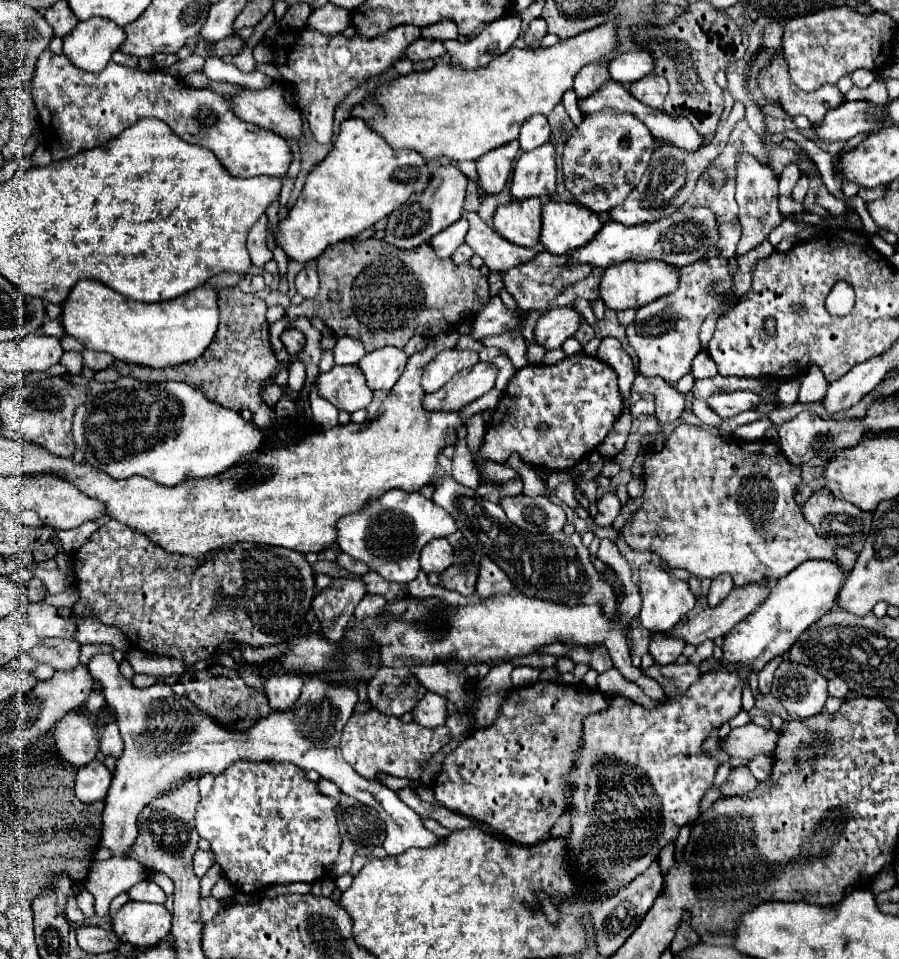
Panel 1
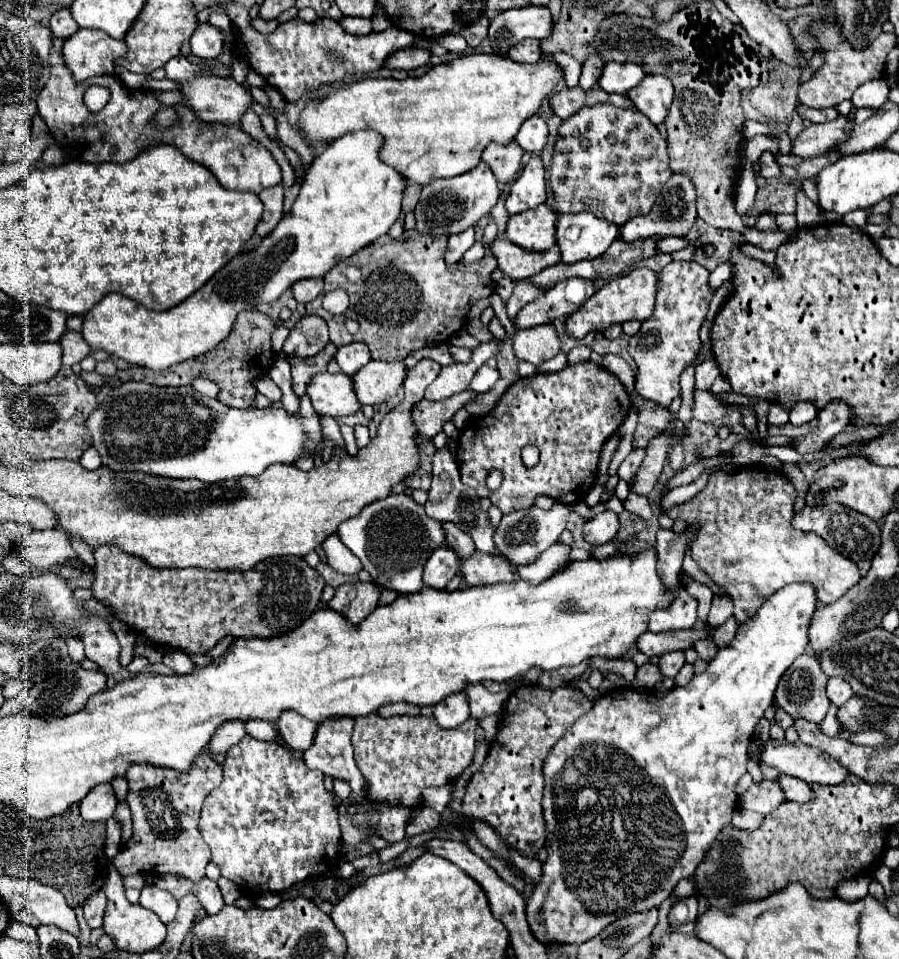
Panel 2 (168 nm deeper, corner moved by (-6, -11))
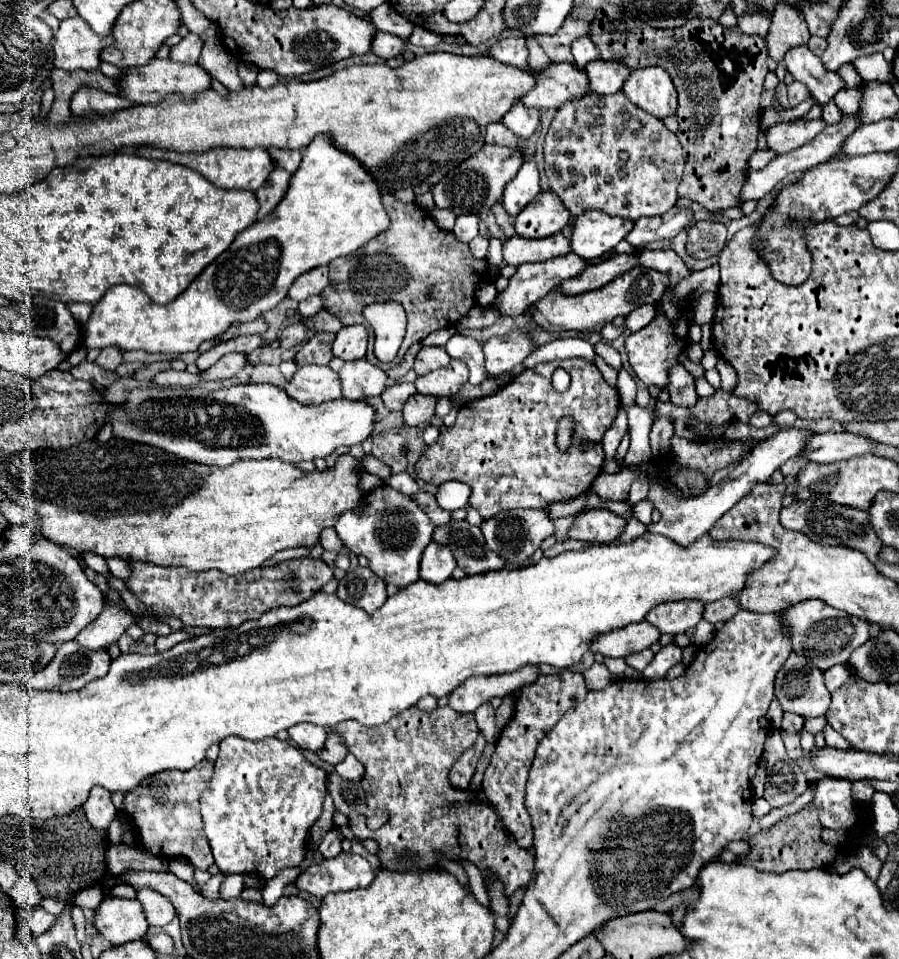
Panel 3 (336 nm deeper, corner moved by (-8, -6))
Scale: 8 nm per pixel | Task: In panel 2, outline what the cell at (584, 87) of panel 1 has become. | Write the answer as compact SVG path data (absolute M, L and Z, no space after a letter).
M592 58L592 60L586 60L586 64L582 64L582 76L580 76L582 90L590 90L594 84L598 84L602 76L602 68L604 68L604 62L600 58Z

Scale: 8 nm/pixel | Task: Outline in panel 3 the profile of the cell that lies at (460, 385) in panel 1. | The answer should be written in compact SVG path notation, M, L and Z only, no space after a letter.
M420 393L410 397L410 401L402 409L404 425L416 427L422 423L430 423L430 419L434 415L434 405L436 405L436 397L426 397Z

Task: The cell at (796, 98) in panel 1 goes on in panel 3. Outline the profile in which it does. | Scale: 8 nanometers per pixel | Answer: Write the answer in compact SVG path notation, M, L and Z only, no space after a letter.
M828 103L826 107L822 107L822 119L826 123L838 123L842 119L842 111L834 103Z

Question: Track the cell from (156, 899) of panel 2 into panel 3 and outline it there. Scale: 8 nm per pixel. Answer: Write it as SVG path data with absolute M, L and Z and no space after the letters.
M140 889L136 893L136 899L142 903L142 909L144 909L144 915L146 915L146 921L148 925L152 927L164 927L168 925L176 911L172 907L172 903L168 899L164 899L160 893L152 891L152 889Z

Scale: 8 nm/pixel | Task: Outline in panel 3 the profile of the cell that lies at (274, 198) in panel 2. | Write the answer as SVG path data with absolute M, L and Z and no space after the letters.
M274 167L270 171L270 177L266 179L266 183L256 191L256 197L258 197L258 203L260 203L258 219L266 217L280 203L280 199L284 197L284 193L288 189L288 183L290 183L288 171L278 169L278 167Z

